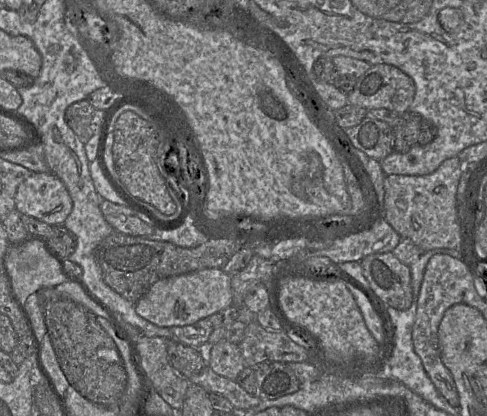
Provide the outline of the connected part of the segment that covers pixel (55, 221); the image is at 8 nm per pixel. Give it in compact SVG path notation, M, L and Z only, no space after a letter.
M51 172L32 173L19 184L15 208L51 226L63 225L73 203L64 183Z

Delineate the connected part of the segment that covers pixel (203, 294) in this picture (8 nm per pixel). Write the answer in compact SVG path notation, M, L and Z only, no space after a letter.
M205 268L162 278L135 305L136 313L156 326L191 325L232 305L231 275L222 268Z

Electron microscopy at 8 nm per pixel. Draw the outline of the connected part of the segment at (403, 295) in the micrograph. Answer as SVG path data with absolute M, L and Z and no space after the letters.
M392 252L368 255L360 263L371 292L384 306L397 310L411 306L410 265L401 262Z

